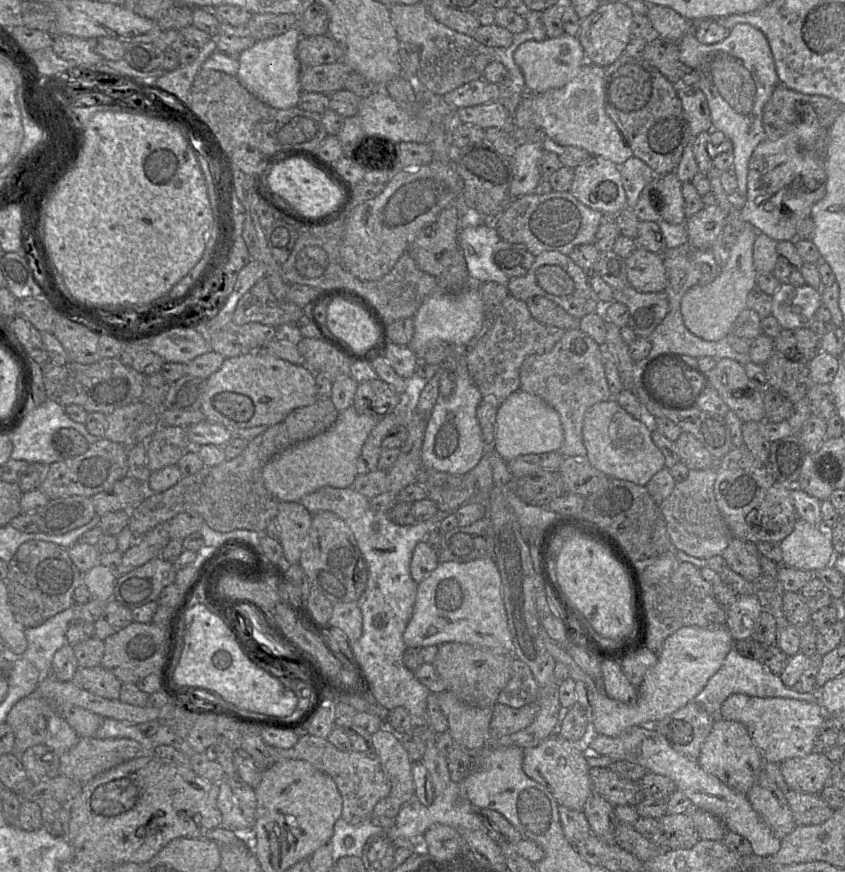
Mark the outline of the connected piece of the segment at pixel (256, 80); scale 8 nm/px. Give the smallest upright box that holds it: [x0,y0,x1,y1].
[237,27,302,110]

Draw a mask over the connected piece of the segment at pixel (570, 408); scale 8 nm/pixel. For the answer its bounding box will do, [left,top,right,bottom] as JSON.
[520,326,612,458]

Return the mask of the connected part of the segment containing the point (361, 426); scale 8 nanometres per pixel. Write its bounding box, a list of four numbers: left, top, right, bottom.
[263,405,377,502]

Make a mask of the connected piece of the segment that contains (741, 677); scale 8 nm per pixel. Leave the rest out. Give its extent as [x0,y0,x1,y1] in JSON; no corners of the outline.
[693,649,819,718]

